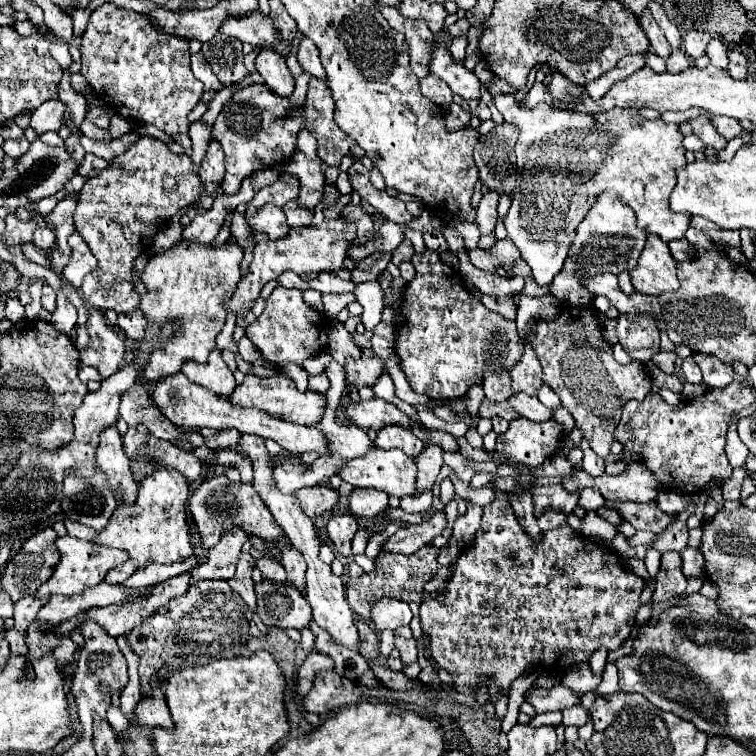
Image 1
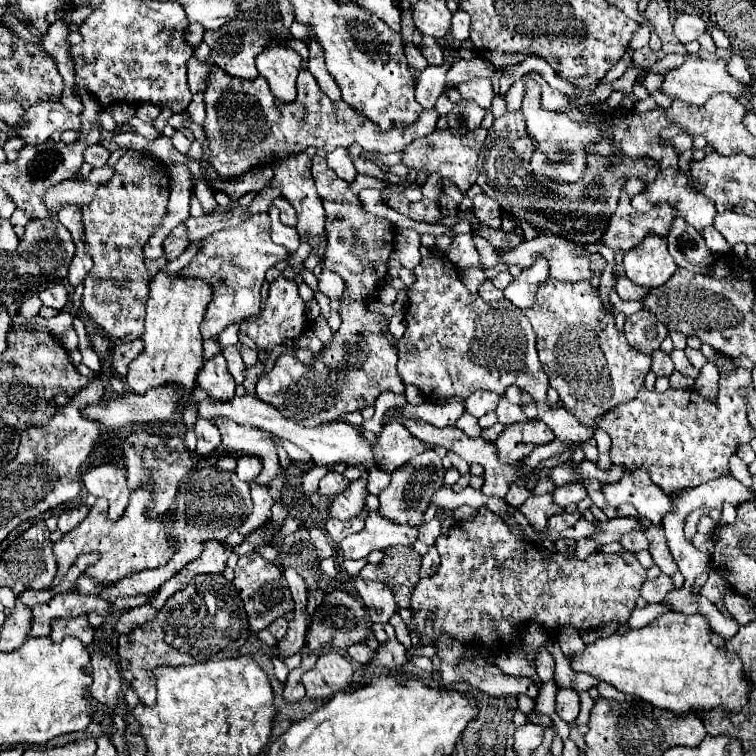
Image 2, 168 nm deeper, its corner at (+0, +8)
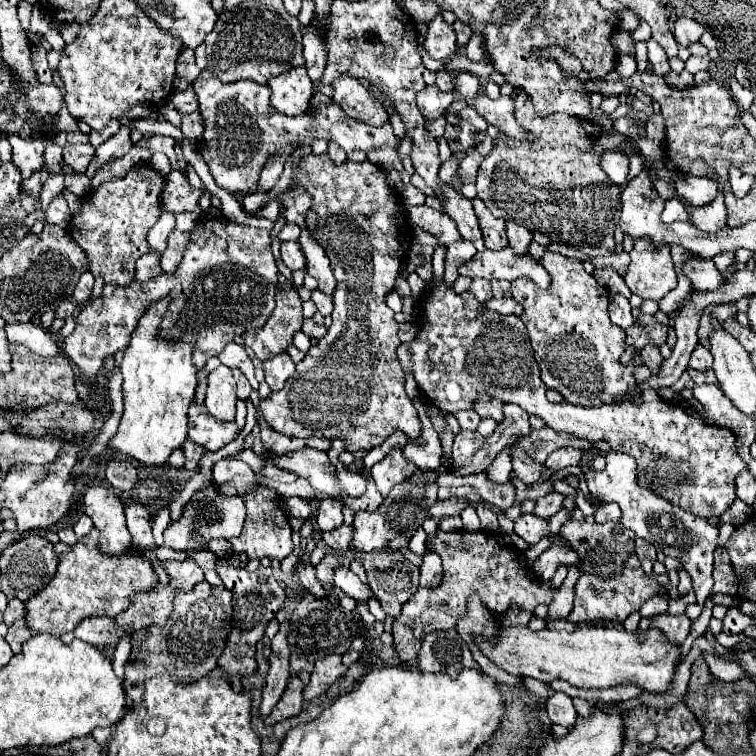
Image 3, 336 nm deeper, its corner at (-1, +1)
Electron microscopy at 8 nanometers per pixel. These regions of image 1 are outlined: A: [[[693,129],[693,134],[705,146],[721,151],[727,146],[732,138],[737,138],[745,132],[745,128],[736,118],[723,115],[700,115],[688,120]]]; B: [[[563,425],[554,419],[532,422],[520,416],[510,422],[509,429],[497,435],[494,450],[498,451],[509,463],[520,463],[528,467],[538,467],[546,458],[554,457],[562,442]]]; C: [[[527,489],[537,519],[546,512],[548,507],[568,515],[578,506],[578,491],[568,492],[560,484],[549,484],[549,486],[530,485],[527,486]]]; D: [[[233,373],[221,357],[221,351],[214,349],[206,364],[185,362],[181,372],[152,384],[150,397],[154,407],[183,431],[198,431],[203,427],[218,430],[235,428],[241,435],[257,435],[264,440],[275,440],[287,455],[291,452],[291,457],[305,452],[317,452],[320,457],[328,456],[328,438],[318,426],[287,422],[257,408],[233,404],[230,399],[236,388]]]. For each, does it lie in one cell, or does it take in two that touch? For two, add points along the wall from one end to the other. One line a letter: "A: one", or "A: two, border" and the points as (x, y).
A: two, border (711, 116), (711, 123), (714, 128), (729, 141)
B: one
C: one
D: two, border (181, 372), (191, 381), (206, 387), (215, 394), (229, 397)

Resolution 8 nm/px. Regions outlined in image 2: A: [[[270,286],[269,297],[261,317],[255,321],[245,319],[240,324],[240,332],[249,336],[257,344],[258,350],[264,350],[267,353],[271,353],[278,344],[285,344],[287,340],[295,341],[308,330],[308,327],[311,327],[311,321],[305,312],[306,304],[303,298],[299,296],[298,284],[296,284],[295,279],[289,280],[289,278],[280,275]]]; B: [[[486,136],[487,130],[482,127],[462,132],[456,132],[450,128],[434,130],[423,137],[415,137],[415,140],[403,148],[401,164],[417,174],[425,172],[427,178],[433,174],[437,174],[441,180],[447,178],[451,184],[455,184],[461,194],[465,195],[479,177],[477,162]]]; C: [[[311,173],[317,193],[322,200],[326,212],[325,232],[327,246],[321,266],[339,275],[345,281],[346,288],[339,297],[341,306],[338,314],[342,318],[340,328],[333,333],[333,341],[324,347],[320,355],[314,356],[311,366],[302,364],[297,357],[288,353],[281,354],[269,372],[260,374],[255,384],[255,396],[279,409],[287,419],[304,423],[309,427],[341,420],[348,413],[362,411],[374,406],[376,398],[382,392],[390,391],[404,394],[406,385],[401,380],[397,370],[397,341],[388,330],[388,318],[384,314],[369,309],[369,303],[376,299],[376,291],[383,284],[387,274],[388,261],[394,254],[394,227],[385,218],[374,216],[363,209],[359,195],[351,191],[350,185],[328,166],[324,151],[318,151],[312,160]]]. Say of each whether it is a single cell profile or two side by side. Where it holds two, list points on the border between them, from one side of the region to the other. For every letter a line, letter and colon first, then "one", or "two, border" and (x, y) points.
A: one
B: one
C: one

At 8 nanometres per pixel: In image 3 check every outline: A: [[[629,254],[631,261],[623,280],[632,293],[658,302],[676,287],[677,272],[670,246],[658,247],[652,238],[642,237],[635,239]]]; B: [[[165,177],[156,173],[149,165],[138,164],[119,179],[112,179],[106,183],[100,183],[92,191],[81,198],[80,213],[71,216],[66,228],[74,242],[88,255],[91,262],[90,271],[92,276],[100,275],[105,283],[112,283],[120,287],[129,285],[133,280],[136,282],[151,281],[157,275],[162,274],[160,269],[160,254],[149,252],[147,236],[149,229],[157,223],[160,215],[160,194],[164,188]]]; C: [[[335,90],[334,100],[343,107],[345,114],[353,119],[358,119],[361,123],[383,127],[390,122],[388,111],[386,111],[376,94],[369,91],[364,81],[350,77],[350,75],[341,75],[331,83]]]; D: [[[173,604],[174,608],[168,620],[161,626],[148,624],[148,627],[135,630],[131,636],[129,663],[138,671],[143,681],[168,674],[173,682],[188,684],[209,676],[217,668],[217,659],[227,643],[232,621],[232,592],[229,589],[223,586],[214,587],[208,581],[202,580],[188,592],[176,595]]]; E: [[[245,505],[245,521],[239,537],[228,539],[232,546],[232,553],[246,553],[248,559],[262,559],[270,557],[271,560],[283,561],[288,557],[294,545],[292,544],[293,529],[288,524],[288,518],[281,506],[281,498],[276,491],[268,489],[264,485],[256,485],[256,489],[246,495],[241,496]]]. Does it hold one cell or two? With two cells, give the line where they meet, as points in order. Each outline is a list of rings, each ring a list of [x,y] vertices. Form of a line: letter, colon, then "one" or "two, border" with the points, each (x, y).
A: one
B: two, border (148, 252), (143, 254), (134, 263), (134, 279)
C: one
D: one
E: one

